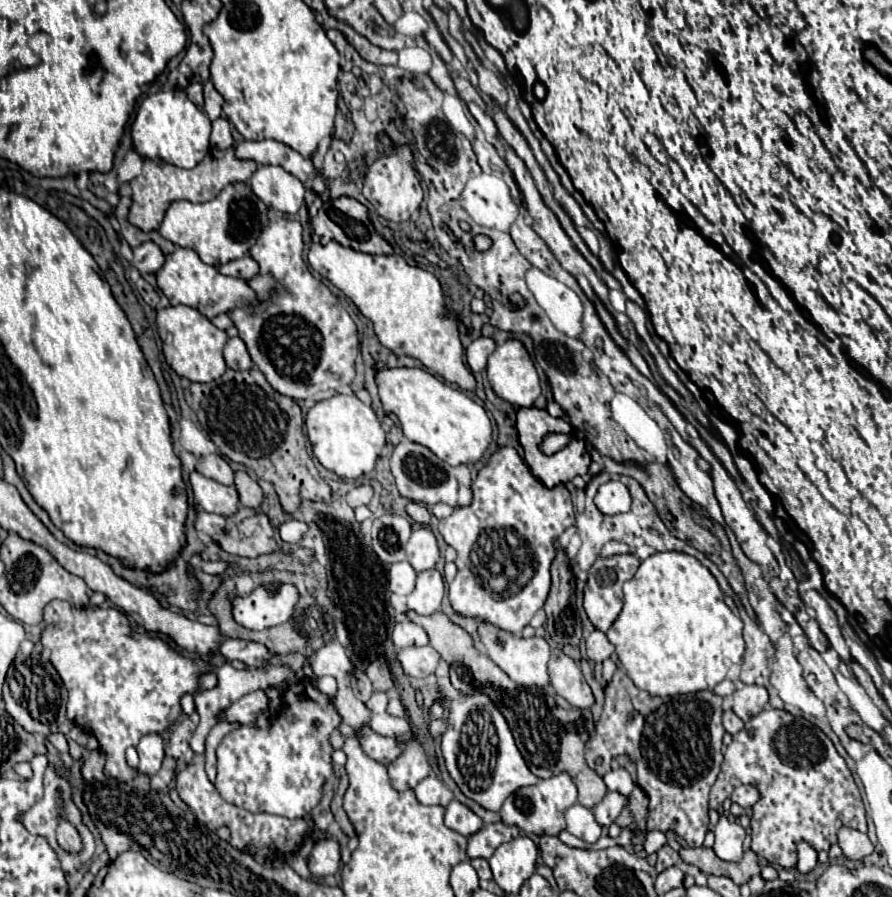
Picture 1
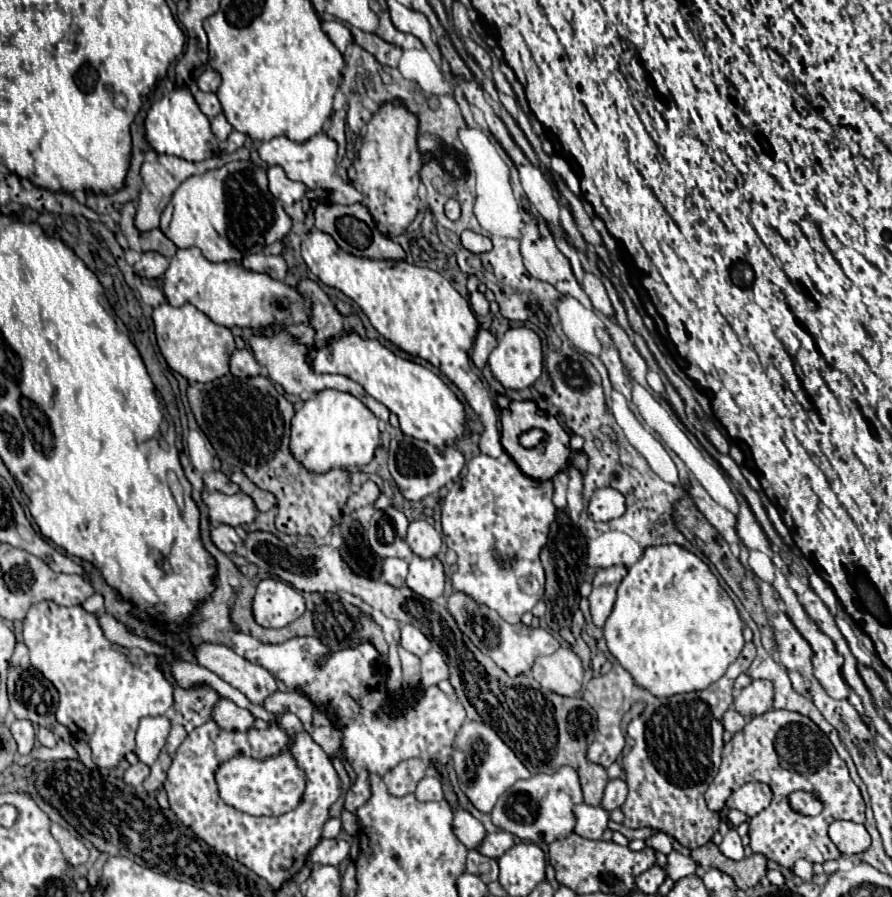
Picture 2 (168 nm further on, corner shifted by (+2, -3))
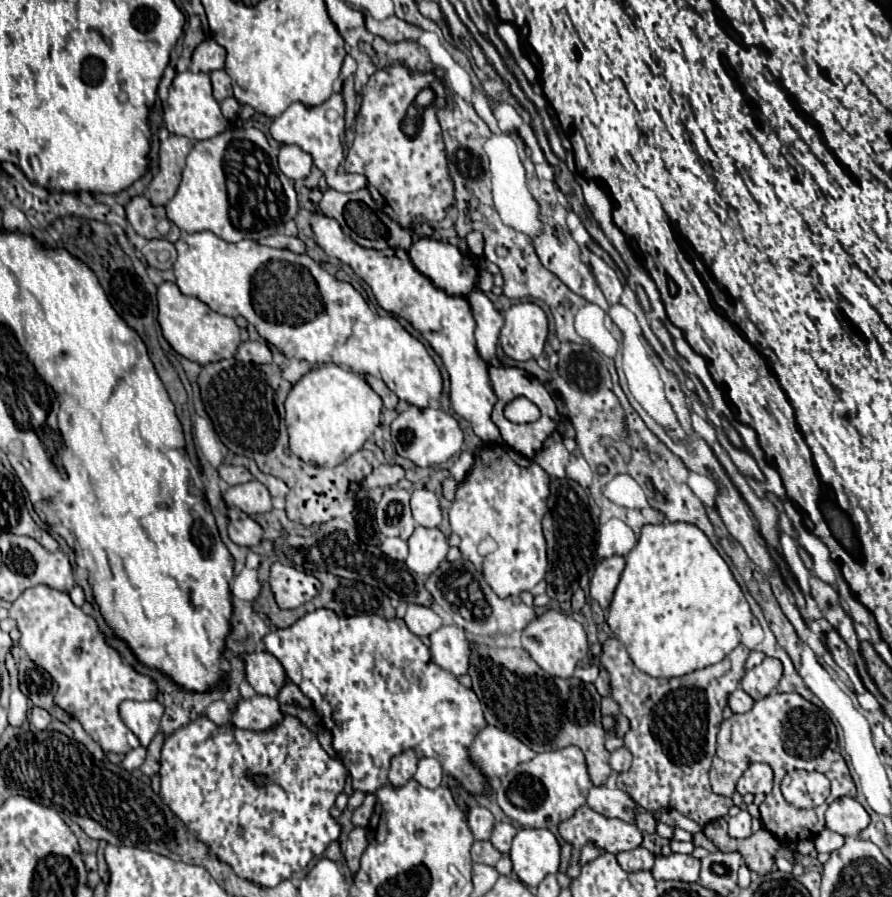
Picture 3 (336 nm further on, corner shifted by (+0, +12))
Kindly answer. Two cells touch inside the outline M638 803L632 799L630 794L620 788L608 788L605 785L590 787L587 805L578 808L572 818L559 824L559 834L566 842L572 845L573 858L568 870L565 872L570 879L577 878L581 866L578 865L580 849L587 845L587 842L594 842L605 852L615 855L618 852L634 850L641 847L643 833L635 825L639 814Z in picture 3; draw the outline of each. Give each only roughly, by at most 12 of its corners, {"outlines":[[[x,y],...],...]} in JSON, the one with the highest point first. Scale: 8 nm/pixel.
{"outlines":[[[590,787],[587,806],[635,824],[640,811],[618,787]],[[581,806],[559,824],[572,845],[565,872],[577,878],[580,849],[594,842],[605,852],[641,847],[643,833],[635,824],[607,818]]]}

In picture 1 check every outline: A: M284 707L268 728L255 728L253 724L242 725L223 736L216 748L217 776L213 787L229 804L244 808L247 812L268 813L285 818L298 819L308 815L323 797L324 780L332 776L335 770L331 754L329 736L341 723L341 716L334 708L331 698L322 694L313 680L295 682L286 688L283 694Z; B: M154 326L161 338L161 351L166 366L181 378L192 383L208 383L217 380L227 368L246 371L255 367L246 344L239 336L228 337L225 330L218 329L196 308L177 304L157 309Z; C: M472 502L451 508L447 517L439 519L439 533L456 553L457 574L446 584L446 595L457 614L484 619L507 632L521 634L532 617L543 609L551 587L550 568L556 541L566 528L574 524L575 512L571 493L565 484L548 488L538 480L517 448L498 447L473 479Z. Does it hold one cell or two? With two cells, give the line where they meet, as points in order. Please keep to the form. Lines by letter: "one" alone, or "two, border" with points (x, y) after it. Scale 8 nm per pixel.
A: one
B: two, border (229, 338), (222, 349), (222, 357), (227, 367)
C: one

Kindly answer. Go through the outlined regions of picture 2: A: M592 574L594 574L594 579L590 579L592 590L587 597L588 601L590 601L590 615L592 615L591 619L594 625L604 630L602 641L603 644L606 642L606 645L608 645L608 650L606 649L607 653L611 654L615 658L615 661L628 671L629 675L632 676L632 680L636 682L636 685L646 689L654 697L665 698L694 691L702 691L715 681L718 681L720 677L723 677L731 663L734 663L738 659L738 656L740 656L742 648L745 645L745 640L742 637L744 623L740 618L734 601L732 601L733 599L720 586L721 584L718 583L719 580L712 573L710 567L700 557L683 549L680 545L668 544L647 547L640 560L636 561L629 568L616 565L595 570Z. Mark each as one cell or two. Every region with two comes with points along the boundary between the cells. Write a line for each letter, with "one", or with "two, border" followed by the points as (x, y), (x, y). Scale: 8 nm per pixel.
A: two, border (627, 568), (616, 589), (616, 598), (611, 612), (603, 624), (603, 628)

